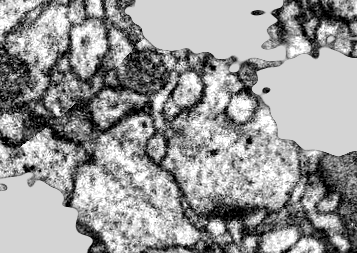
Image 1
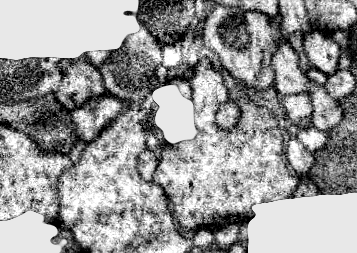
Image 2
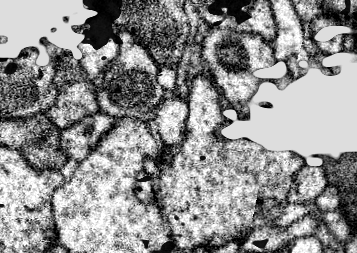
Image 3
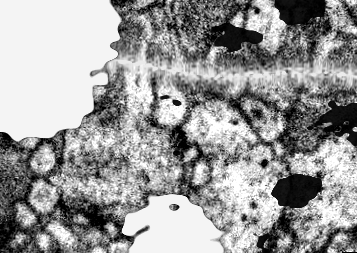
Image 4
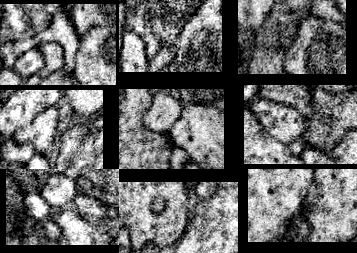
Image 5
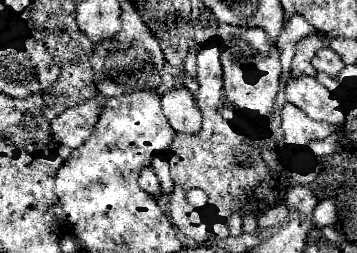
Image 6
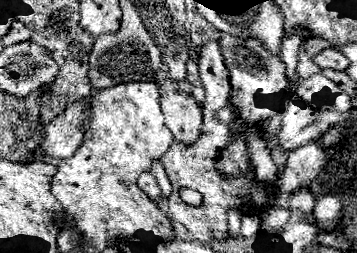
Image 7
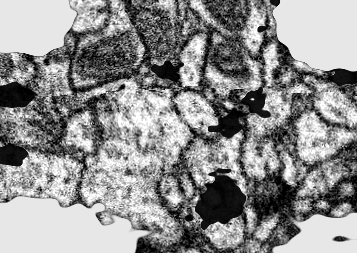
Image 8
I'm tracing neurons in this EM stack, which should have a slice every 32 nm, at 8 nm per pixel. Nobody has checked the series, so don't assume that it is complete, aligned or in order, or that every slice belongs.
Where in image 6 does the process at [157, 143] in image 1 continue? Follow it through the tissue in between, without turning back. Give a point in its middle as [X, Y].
[149, 182]

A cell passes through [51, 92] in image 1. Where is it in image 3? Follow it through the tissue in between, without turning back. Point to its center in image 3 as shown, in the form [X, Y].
[77, 100]

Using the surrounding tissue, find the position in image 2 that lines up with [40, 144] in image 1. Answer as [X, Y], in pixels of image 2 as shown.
[27, 155]

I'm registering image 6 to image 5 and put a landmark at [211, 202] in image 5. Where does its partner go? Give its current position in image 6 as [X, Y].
[145, 194]

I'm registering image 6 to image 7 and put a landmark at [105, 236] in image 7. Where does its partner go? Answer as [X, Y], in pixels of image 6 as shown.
[107, 249]

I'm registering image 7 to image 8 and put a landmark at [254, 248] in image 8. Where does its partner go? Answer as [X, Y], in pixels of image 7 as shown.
[237, 245]

